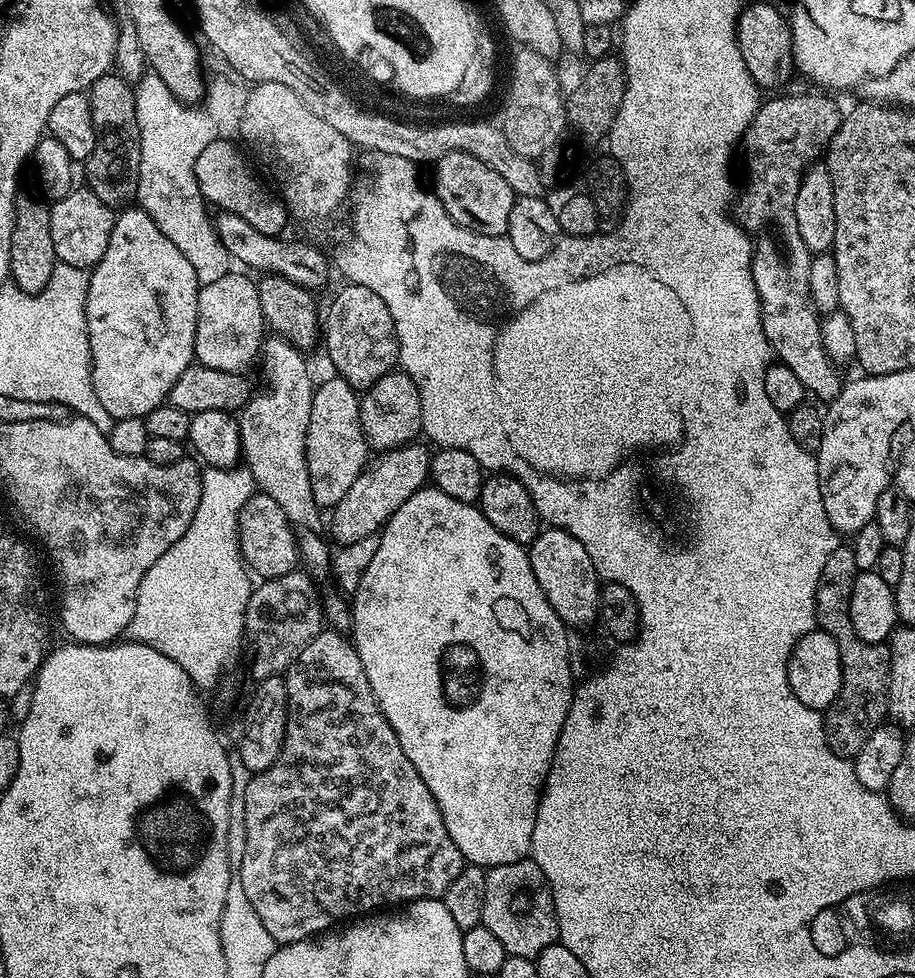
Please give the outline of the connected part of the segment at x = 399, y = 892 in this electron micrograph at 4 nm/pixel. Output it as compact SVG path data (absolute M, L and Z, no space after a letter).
M321 630L289 665L284 681L288 695L286 734L274 766L270 766L270 770L255 773L246 786L246 850L242 854L242 890L246 890L246 898L250 898L250 906L254 906L258 918L262 918L262 926L266 926L270 938L274 938L277 945L293 944L319 936L341 922L348 922L389 906L403 906L413 900L443 897L450 882L454 882L454 878L458 878L458 874L466 866L464 855L460 853L458 846L454 846L454 838L450 838L450 830L446 830L446 822L442 822L434 794L430 794L426 782L422 782L418 770L414 770L414 762L406 758L406 750L402 750L390 722L380 713L374 690L370 690L370 678L366 678L366 670L362 666L362 658L358 658L355 644L341 631Z

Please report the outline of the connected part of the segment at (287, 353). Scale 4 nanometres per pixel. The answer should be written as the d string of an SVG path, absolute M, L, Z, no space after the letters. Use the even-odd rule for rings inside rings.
M272 334L264 340L258 353L258 364L264 367L264 389L257 396L249 395L248 403L239 409L240 450L257 489L274 498L282 514L286 514L303 571L312 580L321 582L329 579L334 548L326 535L325 517L324 520L320 517L322 510L314 502L310 470L306 466L306 426L310 426L314 380L308 377L304 356L301 349L280 336Z

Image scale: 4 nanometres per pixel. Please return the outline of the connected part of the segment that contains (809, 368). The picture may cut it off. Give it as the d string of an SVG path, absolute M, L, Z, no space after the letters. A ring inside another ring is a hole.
M784 94L761 103L744 132L742 152L744 148L748 205L742 227L752 237L752 277L760 295L762 328L775 359L798 374L805 393L813 392L817 401L831 402L842 387L841 369L832 363L822 346L822 316L813 306L810 294L810 262L814 253L802 242L798 218L794 218L794 202L798 202L798 186L802 186L806 169L821 159L834 138L842 111L828 94L780 95Z

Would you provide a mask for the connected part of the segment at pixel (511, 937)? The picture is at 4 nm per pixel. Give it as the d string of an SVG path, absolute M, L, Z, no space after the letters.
M531 858L487 869L486 898L482 898L482 927L490 930L490 934L496 935L498 942L502 942L502 946L508 951L509 956L535 958L542 950L557 943L556 911L552 901L552 891L542 870Z

